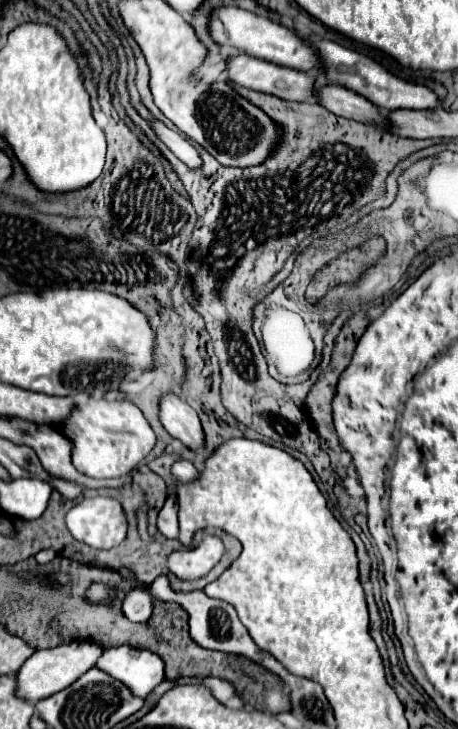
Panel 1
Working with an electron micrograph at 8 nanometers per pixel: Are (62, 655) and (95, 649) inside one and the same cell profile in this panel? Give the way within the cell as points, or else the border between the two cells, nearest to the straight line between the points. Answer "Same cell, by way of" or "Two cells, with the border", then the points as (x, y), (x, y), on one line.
Same cell, by way of (78, 655)

